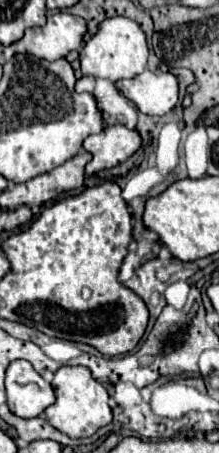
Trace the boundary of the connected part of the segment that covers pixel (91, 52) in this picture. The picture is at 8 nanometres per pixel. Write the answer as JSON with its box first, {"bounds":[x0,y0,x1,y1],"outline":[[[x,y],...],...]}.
{"bounds":[79,16,147,82],"outline":[[[117,16],[101,22],[99,32],[87,40],[87,44],[79,50],[81,70],[85,76],[109,78],[113,82],[123,78],[133,78],[147,68],[147,40],[137,22]]]}

